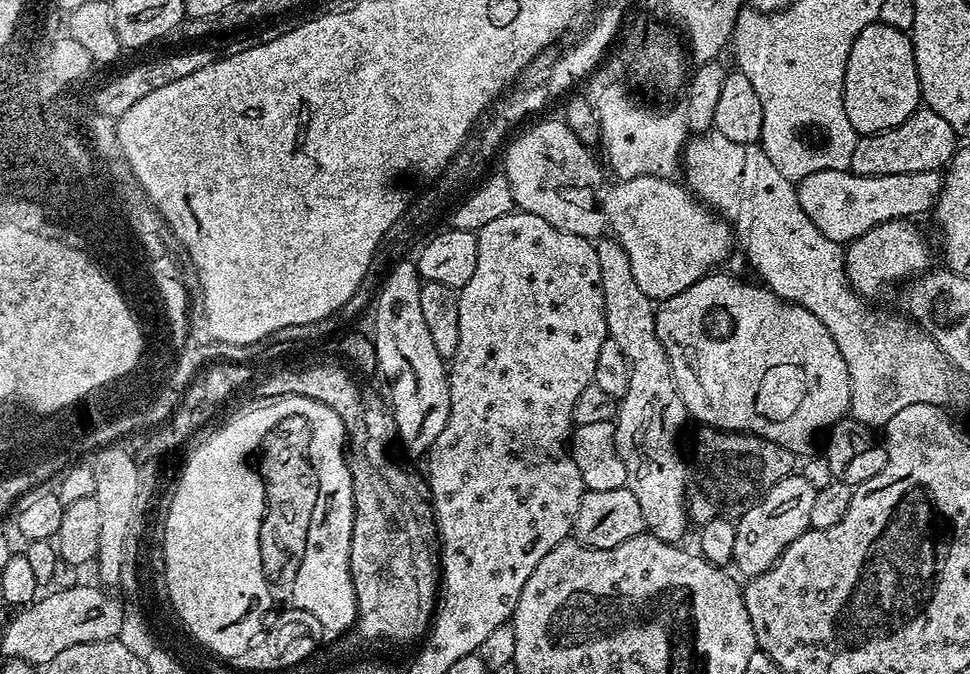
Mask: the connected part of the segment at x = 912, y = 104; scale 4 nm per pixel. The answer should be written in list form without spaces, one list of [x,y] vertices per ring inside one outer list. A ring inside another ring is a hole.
[[[879,22],[866,26],[866,30],[862,30],[858,38],[854,38],[854,46],[850,46],[850,58],[846,62],[844,109],[850,126],[854,126],[854,130],[860,136],[874,136],[878,132],[897,128],[902,122],[906,122],[906,118],[913,116],[921,104],[920,79],[911,35]]]

